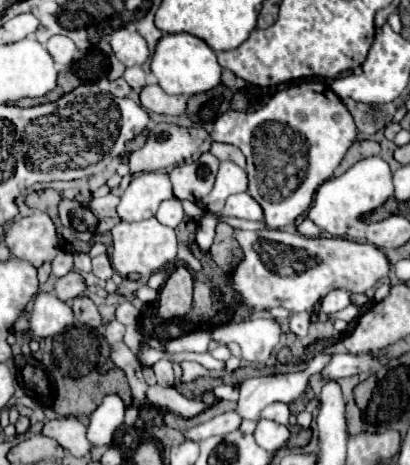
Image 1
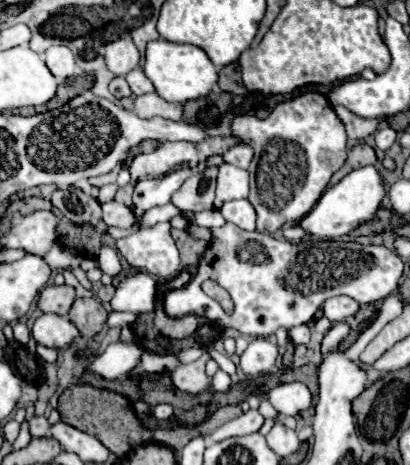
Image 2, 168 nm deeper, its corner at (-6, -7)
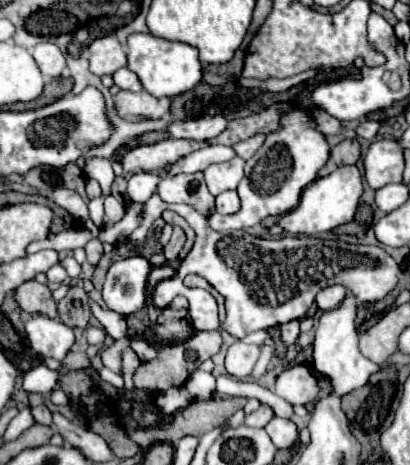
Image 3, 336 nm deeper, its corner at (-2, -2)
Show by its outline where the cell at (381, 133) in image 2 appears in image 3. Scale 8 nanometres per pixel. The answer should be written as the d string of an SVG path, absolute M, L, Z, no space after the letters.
M372 120L360 122L360 126L356 128L358 136L366 138L366 140L374 140L378 136L378 130L380 130L380 122L372 122Z

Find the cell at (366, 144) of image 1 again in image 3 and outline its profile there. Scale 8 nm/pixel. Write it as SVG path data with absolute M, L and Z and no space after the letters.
M342 140L338 146L332 148L330 160L320 170L320 176L328 176L336 168L340 168L344 164L356 164L358 160L360 160L360 144L358 144L358 140Z

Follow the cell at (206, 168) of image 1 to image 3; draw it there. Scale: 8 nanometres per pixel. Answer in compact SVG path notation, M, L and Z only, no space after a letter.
M202 172L164 178L164 182L160 182L158 186L158 194L164 202L190 204L204 216L210 216L214 212L214 196L208 192Z

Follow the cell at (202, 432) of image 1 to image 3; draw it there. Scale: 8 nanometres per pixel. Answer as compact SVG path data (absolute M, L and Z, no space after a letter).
M262 404L256 412L244 416L244 426L250 426L250 428L264 428L264 426L270 422L272 416L274 416L272 410Z

